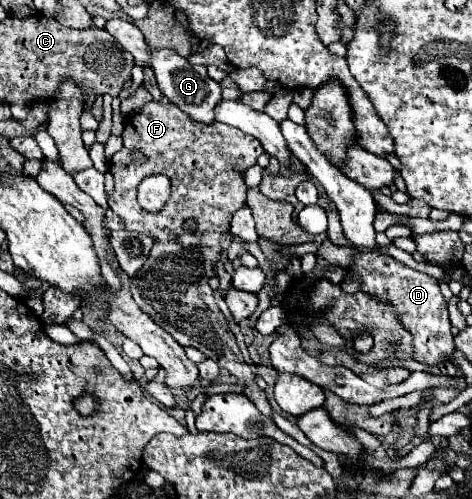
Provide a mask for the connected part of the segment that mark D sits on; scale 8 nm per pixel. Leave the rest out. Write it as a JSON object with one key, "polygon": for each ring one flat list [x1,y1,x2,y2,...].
{"polygon":[[377,251,355,253,347,277,357,279,361,283,363,293,377,297,377,301,385,301,387,305,393,305,393,311,397,313,401,325,413,337,413,359,415,361,433,367,453,357,455,345,453,345,447,305,441,295,439,281,435,277,415,271,399,263,397,259,377,253]]}

